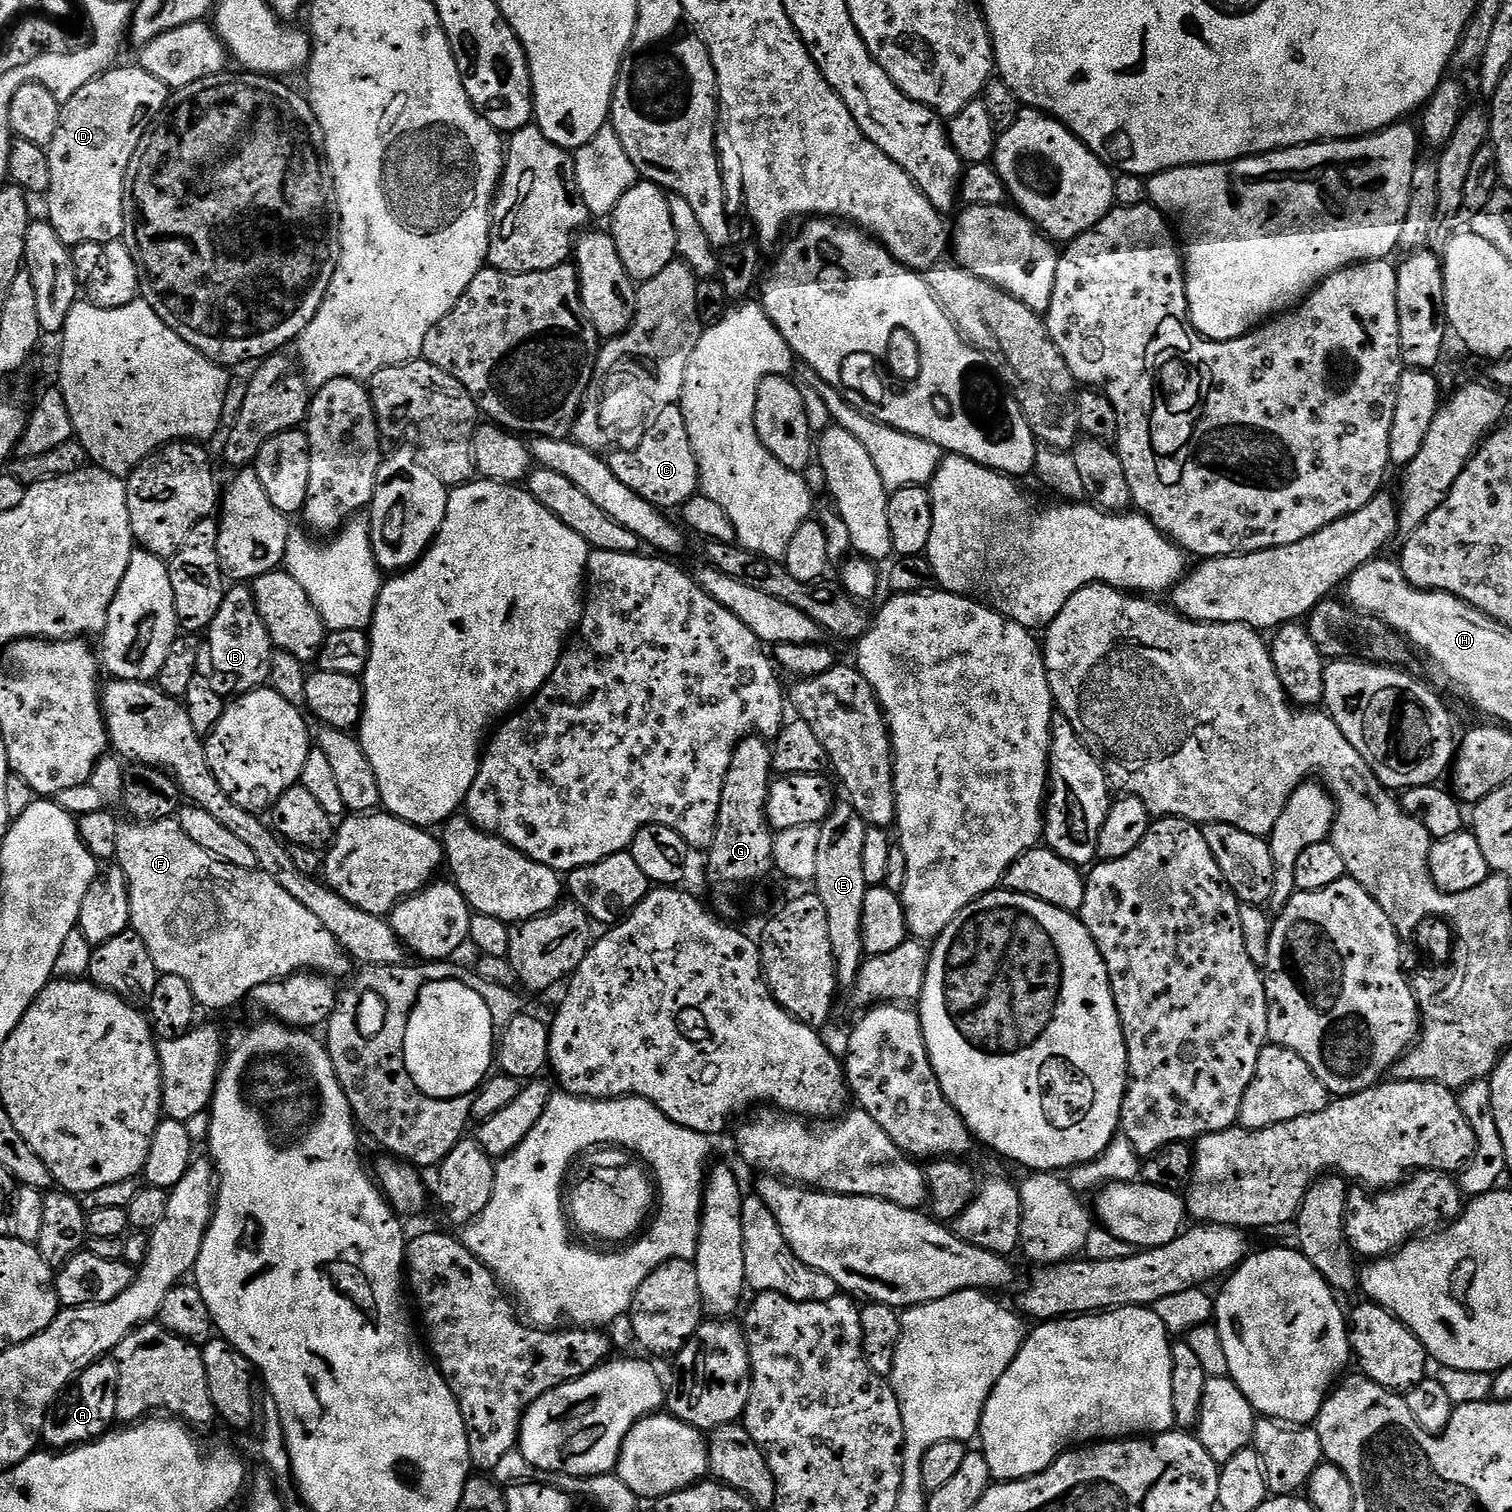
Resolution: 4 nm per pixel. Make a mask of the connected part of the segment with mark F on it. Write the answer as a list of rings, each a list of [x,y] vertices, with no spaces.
[[[179,819],[153,824],[121,823],[115,863],[126,874],[130,886],[131,931],[146,942],[146,950],[150,950],[150,958],[154,958],[154,966],[161,974],[178,974],[178,978],[189,984],[201,1009],[228,1008],[243,996],[251,997],[264,984],[285,980],[305,970],[315,970],[329,978],[353,971],[353,961],[334,934],[302,902],[290,898],[265,872],[242,870],[206,854],[182,830]]]

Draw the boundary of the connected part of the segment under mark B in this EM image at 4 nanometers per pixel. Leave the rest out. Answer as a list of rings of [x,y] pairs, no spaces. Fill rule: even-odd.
[[[244,582],[233,583],[224,593],[224,601],[222,606],[218,606],[218,615],[215,616],[214,622],[210,622],[208,631],[203,633],[198,666],[194,678],[190,678],[190,686],[186,693],[190,723],[200,737],[207,738],[213,732],[231,701],[268,684],[273,651],[272,639],[258,614],[251,587]]]

